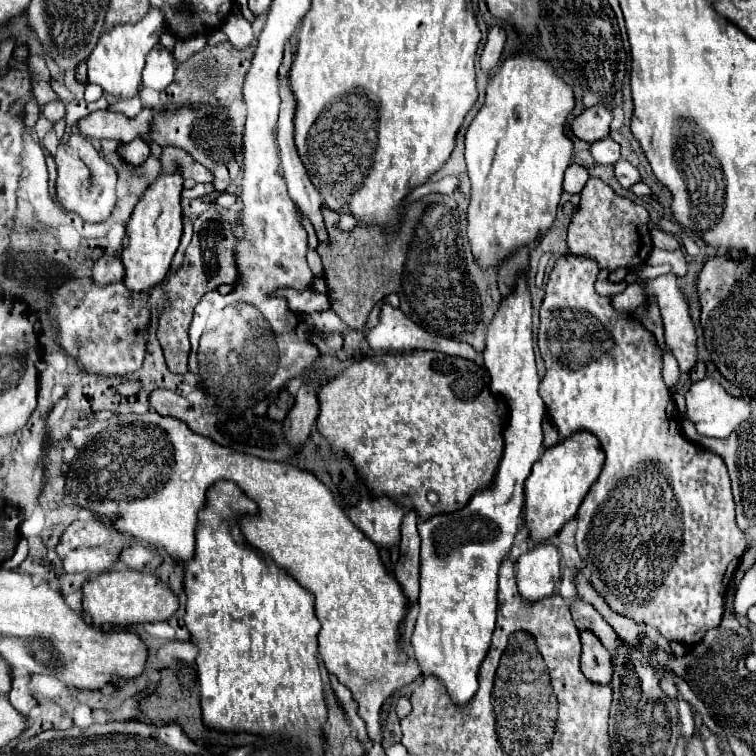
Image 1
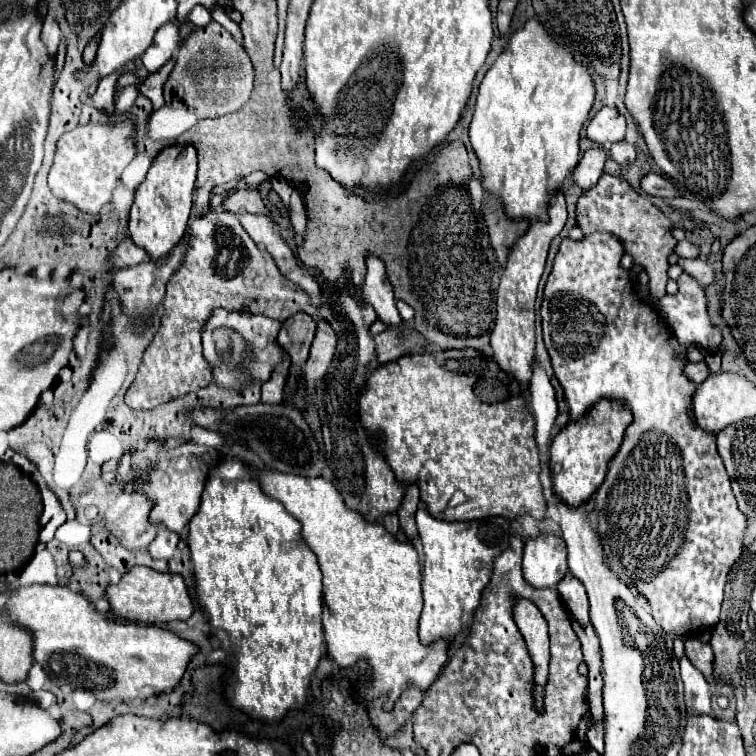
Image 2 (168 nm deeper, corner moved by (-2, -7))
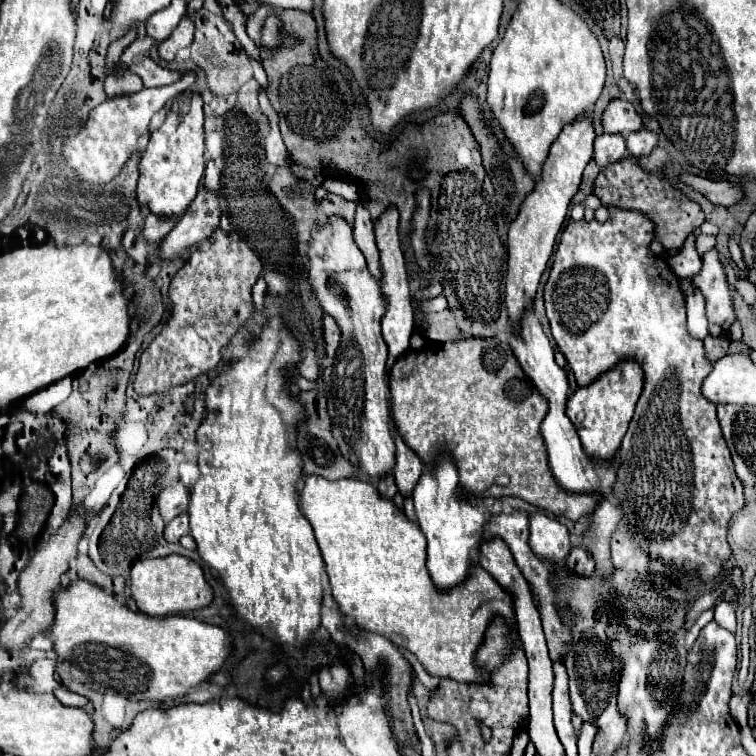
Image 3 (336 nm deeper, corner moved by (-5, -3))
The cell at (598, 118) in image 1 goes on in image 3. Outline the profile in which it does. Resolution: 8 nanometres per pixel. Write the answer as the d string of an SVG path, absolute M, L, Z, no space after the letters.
M617 98L607 106L603 114L603 128L609 134L627 136L629 132L637 132L643 128L643 118L637 114L631 102Z

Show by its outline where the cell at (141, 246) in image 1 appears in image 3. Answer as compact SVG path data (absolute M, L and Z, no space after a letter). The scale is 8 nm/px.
M183 92L171 102L163 124L151 132L149 146L139 160L137 200L157 216L177 216L193 202L205 172L205 134L203 134L203 98Z

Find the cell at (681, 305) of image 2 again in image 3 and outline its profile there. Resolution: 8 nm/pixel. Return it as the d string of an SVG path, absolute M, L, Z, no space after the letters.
M715 248L703 254L703 270L693 278L693 284L703 292L707 302L709 334L725 336L729 332L729 326L737 320L737 314L733 310L725 268Z

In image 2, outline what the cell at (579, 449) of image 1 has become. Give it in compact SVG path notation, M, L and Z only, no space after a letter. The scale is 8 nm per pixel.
M604 400L598 402L582 420L570 422L564 430L560 430L550 446L550 480L554 496L570 508L584 504L604 482L608 462L618 452L624 430L630 422L632 414L624 404Z

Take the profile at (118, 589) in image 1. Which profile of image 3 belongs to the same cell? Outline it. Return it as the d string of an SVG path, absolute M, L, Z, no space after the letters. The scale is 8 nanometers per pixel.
M179 554L135 562L135 566L131 568L129 586L137 602L137 608L149 616L171 616L193 612L213 602L213 588L207 584L203 568L195 560L189 560Z

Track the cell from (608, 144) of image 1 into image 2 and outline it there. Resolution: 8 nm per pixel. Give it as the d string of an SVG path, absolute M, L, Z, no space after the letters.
M622 140L622 142L616 142L610 146L608 156L618 164L632 164L636 160L636 148Z

